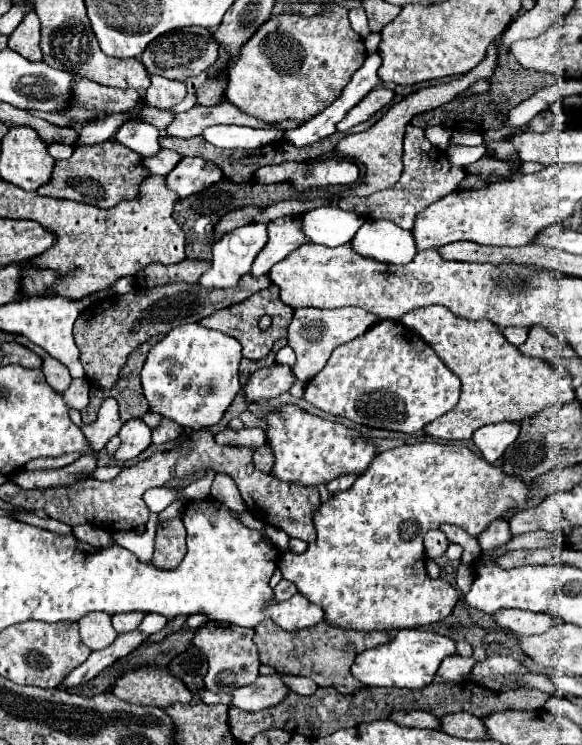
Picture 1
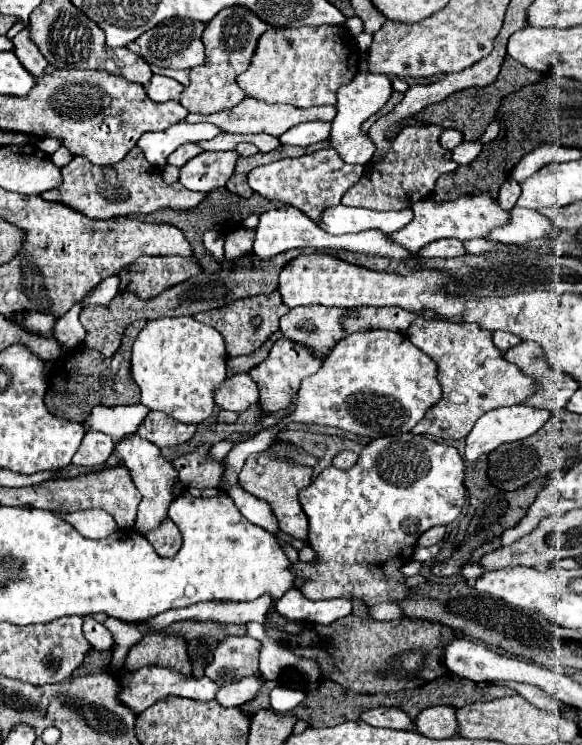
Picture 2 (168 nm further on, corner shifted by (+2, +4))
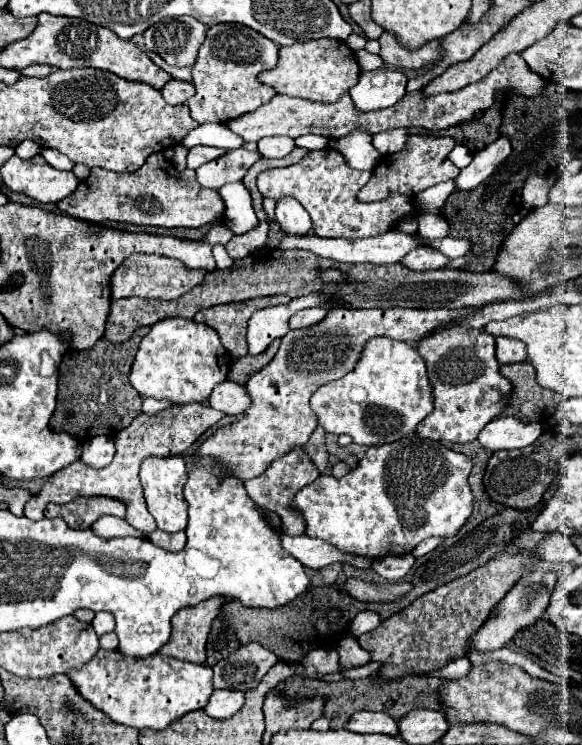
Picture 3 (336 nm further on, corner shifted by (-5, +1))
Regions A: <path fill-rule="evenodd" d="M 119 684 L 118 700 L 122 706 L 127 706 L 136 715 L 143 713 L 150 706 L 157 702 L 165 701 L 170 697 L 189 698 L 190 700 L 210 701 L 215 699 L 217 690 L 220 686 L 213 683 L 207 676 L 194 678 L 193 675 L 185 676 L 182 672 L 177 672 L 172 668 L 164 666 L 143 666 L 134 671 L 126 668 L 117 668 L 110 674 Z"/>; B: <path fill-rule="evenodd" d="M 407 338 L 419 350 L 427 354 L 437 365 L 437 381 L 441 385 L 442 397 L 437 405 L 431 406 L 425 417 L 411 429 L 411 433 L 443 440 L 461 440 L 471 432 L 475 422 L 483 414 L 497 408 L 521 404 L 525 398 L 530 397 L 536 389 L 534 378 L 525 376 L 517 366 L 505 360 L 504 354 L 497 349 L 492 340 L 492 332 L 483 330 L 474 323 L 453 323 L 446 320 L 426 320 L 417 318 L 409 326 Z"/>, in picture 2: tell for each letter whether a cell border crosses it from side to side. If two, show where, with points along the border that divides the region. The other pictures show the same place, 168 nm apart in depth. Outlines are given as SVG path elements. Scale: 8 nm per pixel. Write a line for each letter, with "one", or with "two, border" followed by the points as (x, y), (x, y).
A: one
B: one

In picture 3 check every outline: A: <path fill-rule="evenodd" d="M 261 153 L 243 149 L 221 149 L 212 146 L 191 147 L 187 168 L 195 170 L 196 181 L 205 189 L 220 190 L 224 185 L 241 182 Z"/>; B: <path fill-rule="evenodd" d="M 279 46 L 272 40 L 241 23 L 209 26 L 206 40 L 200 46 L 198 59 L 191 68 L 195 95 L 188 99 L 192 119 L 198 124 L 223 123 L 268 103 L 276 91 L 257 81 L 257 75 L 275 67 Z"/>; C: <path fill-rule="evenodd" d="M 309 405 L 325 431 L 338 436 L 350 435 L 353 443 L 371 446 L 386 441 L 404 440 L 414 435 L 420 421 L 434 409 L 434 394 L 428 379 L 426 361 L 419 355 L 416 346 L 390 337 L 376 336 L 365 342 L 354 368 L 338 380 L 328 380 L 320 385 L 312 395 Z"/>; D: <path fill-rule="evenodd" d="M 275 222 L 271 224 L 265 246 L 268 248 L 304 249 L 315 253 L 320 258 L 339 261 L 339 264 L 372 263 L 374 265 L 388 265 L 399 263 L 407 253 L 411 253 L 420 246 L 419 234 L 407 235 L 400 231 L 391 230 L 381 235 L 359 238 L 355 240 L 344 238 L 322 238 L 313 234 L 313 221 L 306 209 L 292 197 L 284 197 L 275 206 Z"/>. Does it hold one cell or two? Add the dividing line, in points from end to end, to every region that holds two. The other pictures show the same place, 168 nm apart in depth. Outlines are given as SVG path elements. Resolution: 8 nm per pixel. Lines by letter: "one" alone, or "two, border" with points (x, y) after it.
A: two, border (226, 149), (221, 155), (208, 160), (204, 164), (200, 164), (194, 169)
B: one
C: one
D: two, border (274, 223), (285, 235), (300, 237), (313, 234)

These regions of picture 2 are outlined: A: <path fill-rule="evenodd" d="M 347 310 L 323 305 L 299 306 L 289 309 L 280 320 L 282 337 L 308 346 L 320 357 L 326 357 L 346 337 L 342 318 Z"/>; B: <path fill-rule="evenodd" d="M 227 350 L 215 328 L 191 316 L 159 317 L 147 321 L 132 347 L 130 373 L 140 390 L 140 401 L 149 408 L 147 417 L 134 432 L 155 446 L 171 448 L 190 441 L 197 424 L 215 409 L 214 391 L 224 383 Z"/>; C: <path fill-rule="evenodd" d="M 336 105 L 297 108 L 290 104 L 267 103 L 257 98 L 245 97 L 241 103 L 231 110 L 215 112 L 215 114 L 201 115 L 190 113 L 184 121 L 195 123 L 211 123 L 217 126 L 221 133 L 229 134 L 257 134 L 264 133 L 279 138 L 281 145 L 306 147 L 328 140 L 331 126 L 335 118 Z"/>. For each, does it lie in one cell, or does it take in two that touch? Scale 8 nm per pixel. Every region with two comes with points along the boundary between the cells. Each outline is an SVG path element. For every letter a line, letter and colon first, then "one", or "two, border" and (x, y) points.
A: one
B: two, border (150, 411), (159, 410), (182, 423), (194, 423), (196, 425)
C: two, border (329, 123), (320, 120), (304, 121), (287, 129), (278, 137)

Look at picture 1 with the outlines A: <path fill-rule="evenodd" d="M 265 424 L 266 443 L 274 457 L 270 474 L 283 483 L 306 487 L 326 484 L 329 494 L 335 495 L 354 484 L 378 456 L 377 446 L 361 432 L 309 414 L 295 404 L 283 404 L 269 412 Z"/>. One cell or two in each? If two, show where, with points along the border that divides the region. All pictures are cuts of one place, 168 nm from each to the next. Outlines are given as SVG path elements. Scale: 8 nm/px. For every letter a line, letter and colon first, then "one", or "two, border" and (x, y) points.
A: two, border (357, 476), (354, 474), (341, 475), (326, 484)

